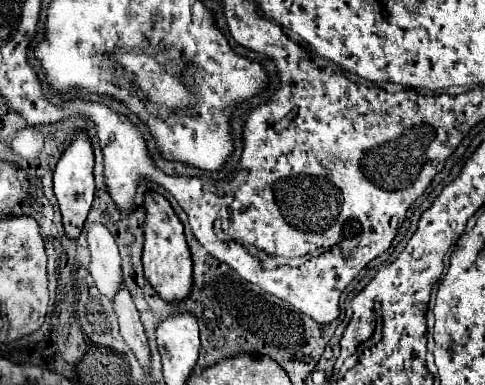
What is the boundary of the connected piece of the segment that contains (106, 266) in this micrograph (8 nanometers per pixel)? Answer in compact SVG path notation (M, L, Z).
M90 225L88 227L88 247L90 247L90 275L98 287L98 291L114 301L114 295L122 287L122 269L120 269L120 255L118 245L112 233L104 225Z

